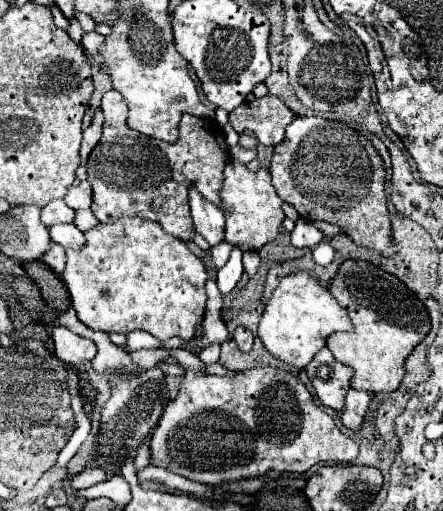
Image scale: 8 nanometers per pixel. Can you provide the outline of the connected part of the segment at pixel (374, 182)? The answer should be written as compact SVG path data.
M297 116L287 126L283 144L275 146L269 172L271 172L271 184L277 190L277 194L285 202L289 202L299 212L301 218L309 222L325 220L337 224L347 236L353 238L357 246L371 248L385 258L395 256L397 250L391 234L387 196L385 196L385 166L375 146L355 128L321 116Z

